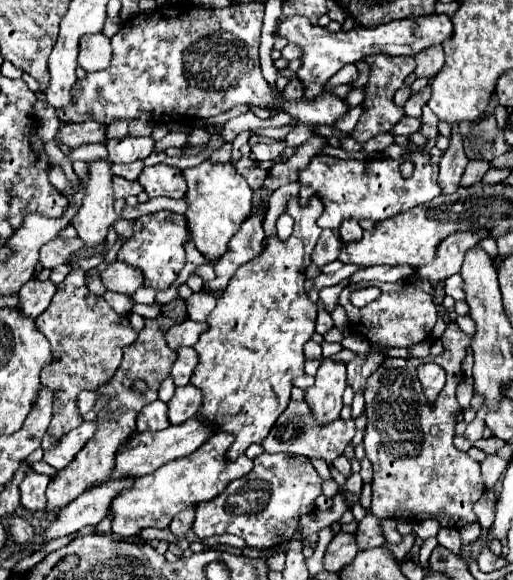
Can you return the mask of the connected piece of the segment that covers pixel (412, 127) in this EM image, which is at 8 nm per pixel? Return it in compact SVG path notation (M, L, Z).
M404 116L394 128L392 128L392 134L402 134L402 136L412 136L414 132L420 130L420 124L422 120L420 118L410 118L410 116Z

